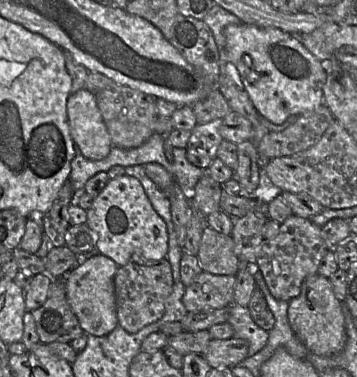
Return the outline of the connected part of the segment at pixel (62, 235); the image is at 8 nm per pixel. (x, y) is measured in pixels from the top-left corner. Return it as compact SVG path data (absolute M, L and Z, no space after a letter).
M66 182L58 192L51 208L44 213L43 231L54 247L65 246L66 233L71 226L68 220L68 208L72 204L74 190Z

